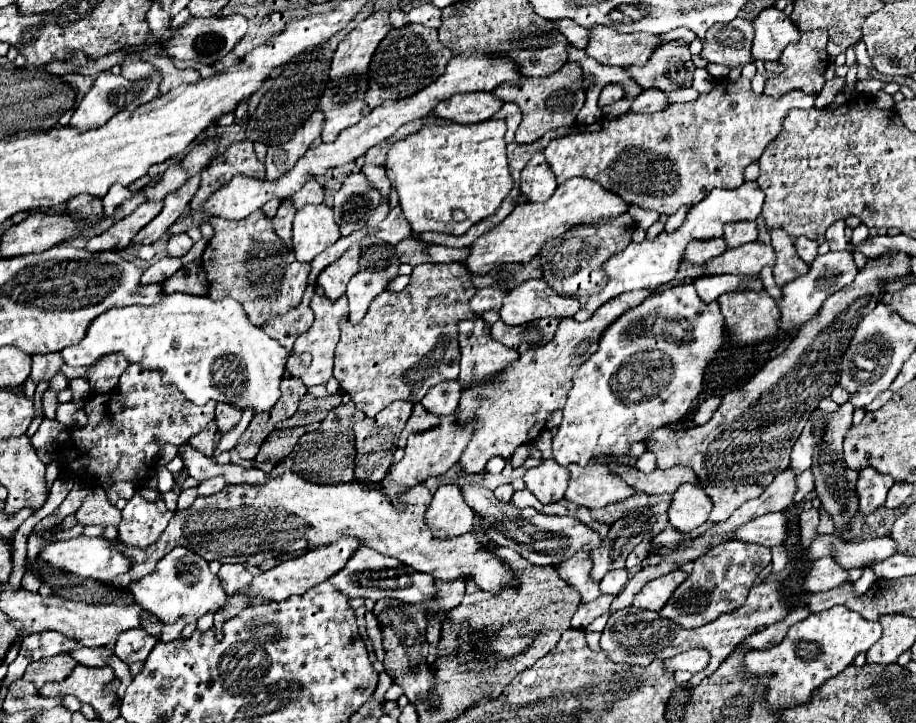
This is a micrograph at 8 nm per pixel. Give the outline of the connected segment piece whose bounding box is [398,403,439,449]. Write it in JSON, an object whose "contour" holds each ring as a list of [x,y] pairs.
{"contour":[[[417,403],[415,409],[413,409],[413,415],[409,417],[409,421],[407,421],[407,425],[405,425],[405,429],[403,429],[403,433],[400,435],[398,447],[405,448],[407,437],[411,433],[423,433],[423,431],[429,431],[429,429],[435,429],[437,425],[439,425],[439,419],[433,417],[431,413],[425,413],[423,405]]]}

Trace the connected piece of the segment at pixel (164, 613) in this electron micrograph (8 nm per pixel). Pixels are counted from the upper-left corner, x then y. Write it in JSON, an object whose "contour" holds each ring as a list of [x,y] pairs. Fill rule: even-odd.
{"contour":[[[177,547],[167,553],[167,557],[157,563],[157,571],[133,583],[129,591],[145,611],[155,615],[163,623],[175,623],[179,619],[191,623],[205,613],[221,611],[229,601],[229,595],[225,593],[219,577],[209,571],[207,561],[185,547]]]}

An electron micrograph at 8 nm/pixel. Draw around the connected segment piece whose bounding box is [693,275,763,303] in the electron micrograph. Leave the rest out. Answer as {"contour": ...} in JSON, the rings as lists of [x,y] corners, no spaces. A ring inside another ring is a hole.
{"contour":[[[701,275],[693,281],[699,297],[705,303],[713,303],[719,299],[719,295],[735,289],[751,289],[751,291],[763,291],[763,283],[759,277],[751,281],[739,281],[735,275]]]}

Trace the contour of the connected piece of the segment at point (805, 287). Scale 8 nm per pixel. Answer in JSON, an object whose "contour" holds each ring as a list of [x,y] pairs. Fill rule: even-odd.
{"contour":[[[829,251],[825,255],[817,255],[817,259],[809,265],[809,273],[795,277],[793,281],[789,281],[781,287],[783,297],[779,301],[779,309],[781,309],[779,327],[783,331],[797,331],[801,325],[811,321],[819,313],[819,309],[821,309],[821,305],[827,297],[831,297],[833,293],[847,287],[855,279],[855,275],[857,275],[857,267],[855,267],[855,261],[853,261],[853,253],[849,253],[849,251],[837,251],[837,253]]]}

